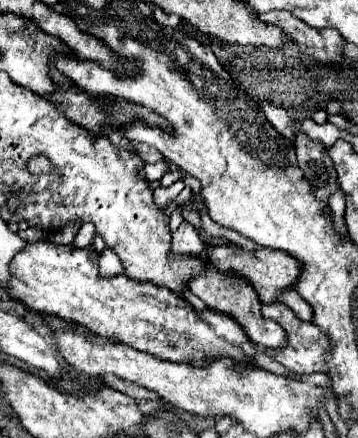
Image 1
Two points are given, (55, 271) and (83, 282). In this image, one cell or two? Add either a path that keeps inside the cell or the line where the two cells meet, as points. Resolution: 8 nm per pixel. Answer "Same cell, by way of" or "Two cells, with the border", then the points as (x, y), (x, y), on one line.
Same cell, by way of (68, 281)

